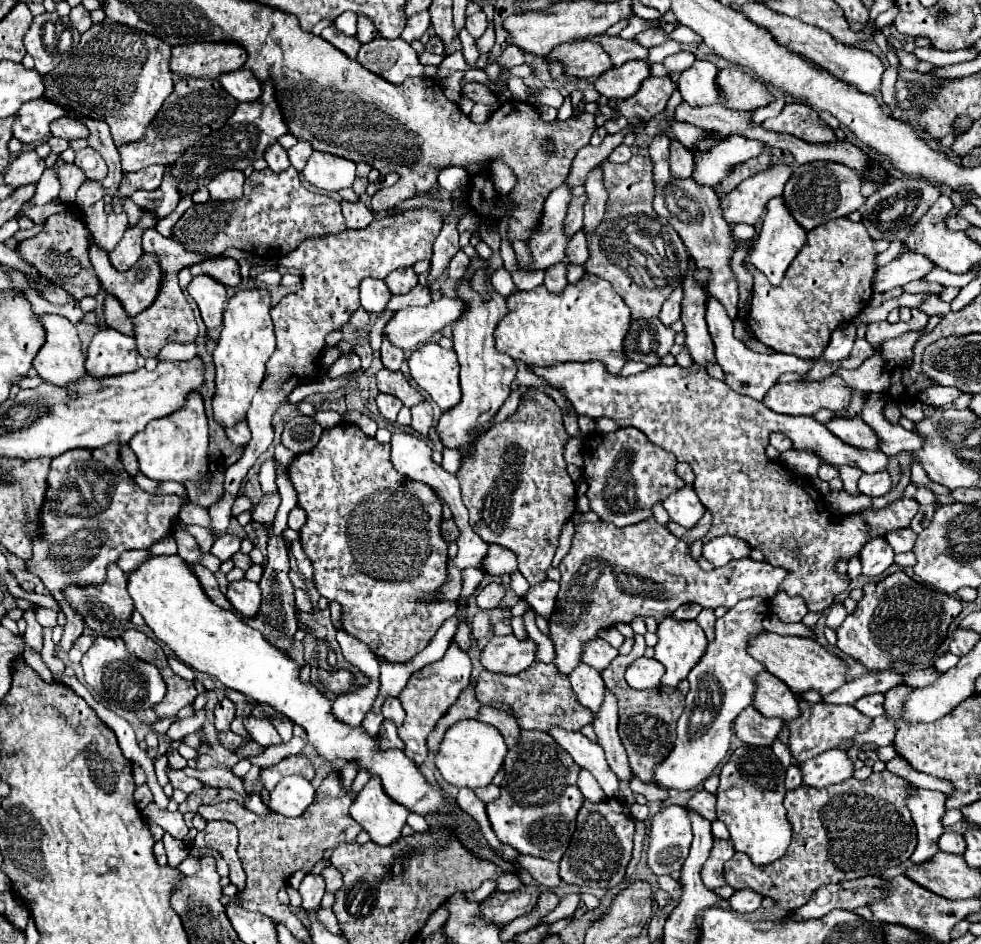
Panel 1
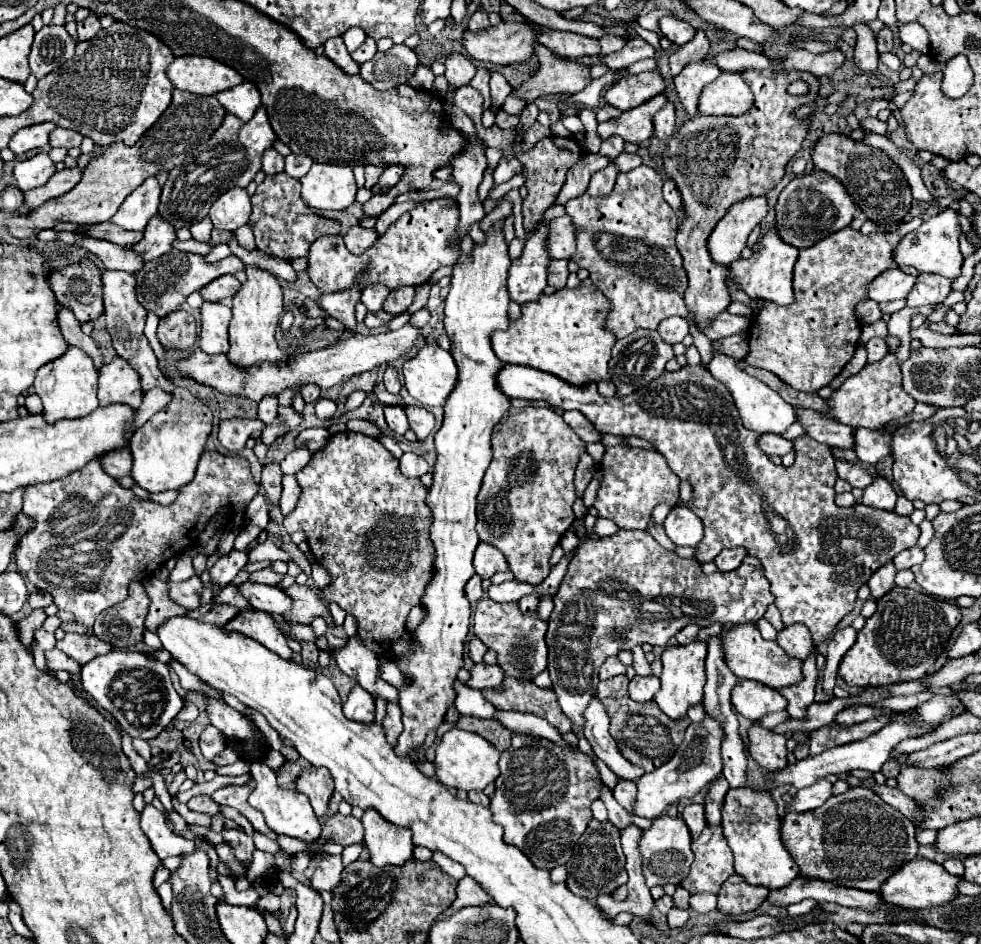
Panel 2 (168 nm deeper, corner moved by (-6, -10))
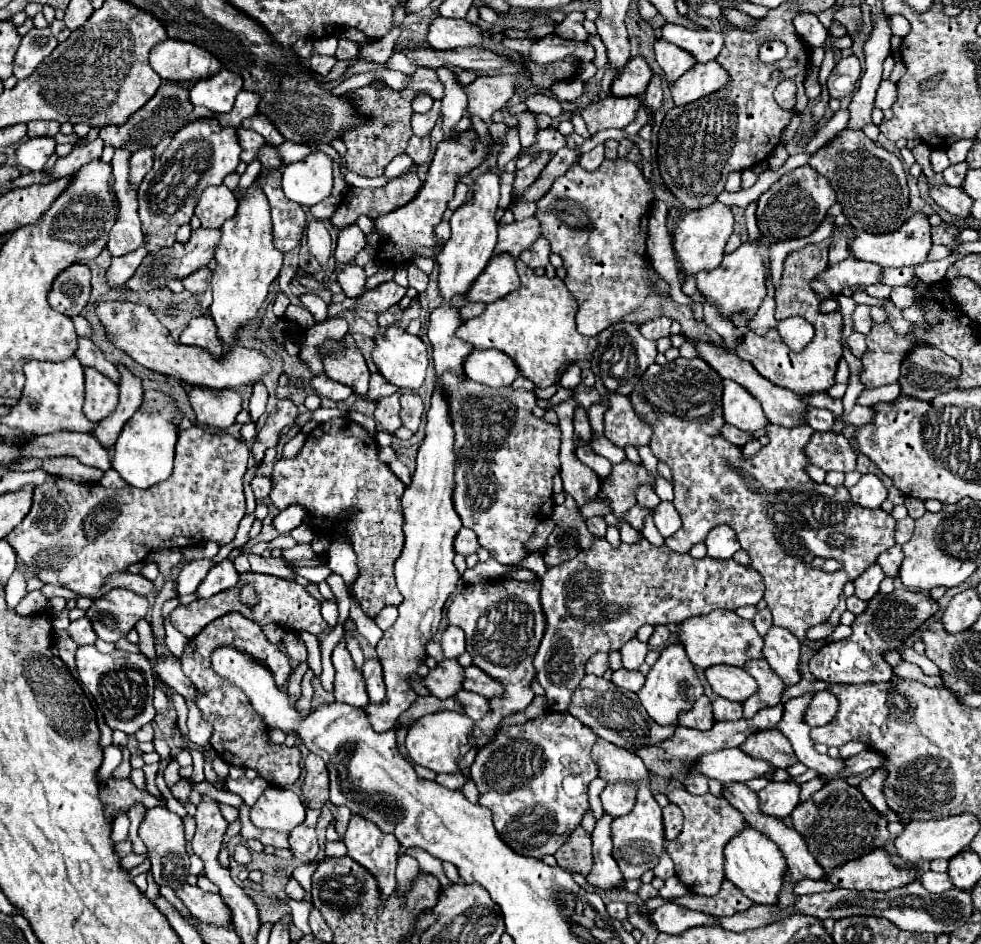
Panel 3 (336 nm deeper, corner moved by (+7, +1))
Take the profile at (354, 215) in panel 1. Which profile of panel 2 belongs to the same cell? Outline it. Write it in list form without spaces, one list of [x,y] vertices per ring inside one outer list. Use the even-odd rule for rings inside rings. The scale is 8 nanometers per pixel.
[[[352,226],[344,236],[344,244],[352,254],[362,254],[370,246],[374,246],[378,234],[374,230],[366,230],[362,226]]]

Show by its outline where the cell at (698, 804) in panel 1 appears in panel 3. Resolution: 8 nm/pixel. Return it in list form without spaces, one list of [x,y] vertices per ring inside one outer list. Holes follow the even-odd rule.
[[[669,803],[667,807],[663,807],[663,821],[665,821],[665,837],[667,841],[671,841],[683,829],[683,811],[675,803]]]

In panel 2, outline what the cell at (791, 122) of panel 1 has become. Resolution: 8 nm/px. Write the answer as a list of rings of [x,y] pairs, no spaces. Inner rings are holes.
[[[824,134],[812,150],[812,160],[818,170],[828,172],[846,186],[846,192],[852,196],[854,204],[866,214],[868,220],[878,224],[880,230],[896,232],[902,222],[910,220],[910,208],[914,200],[910,194],[910,186],[904,178],[904,172],[886,152],[864,142],[854,142],[852,138],[842,134]],[[854,154],[856,164],[852,164]]]

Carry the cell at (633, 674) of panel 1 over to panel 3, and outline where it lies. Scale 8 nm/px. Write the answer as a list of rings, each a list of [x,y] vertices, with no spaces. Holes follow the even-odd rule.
[[[621,667],[621,669],[613,671],[611,681],[613,681],[617,687],[623,687],[623,689],[629,689],[629,691],[635,691],[635,693],[637,693],[637,691],[643,687],[645,677],[643,677],[641,671],[631,671],[631,669]]]

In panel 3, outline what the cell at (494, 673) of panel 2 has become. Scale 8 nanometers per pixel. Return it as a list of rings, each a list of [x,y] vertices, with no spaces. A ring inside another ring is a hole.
[[[443,659],[425,677],[425,685],[437,699],[447,699],[463,689],[463,679],[465,679],[465,667],[461,667],[457,659]]]

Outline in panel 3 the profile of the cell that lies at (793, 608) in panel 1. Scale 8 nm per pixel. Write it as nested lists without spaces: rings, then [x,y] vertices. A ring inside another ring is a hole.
[[[771,627],[765,635],[763,657],[773,671],[787,683],[787,687],[799,683],[801,675],[797,669],[801,655],[801,641],[783,627]]]

